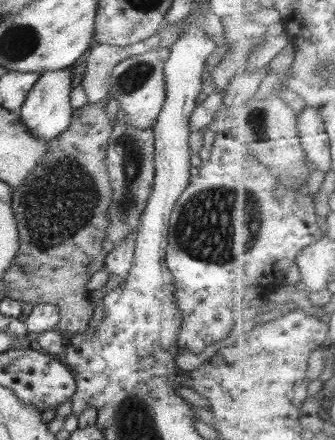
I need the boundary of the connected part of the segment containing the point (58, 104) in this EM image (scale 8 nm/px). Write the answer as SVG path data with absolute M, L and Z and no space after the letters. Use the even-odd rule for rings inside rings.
M72 67L64 68L62 71L46 71L36 81L36 84L26 97L24 104L20 107L18 117L20 123L28 128L32 135L40 141L52 141L60 133L66 131L72 122L73 109L70 105L70 90L72 89Z

